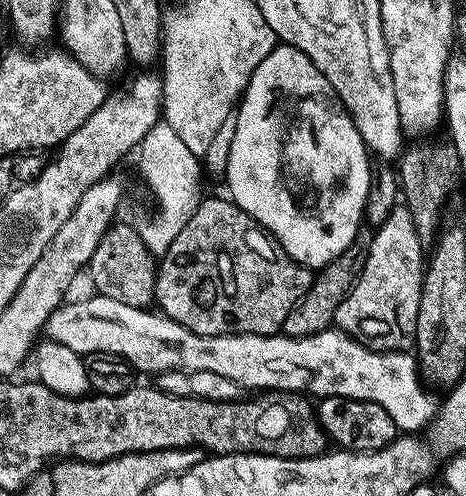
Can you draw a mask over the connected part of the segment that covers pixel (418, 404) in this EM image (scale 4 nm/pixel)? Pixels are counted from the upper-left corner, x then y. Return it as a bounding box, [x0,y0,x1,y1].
[45,295,437,435]

